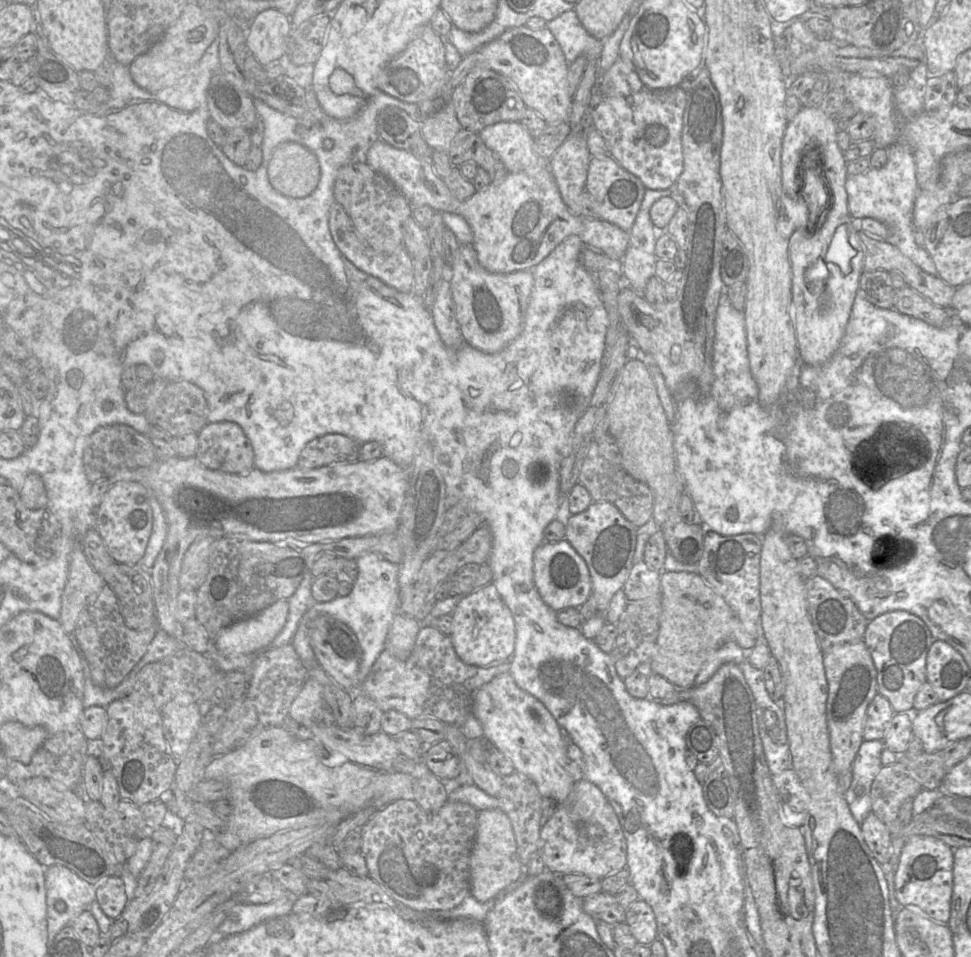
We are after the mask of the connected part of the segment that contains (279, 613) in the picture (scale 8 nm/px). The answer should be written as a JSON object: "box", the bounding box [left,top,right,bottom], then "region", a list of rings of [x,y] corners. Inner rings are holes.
{"box":[215,599,288,657],"region":[[[283,599],[252,617],[234,622],[215,638],[218,652],[225,657],[262,653],[283,629],[288,611],[288,600]]]}

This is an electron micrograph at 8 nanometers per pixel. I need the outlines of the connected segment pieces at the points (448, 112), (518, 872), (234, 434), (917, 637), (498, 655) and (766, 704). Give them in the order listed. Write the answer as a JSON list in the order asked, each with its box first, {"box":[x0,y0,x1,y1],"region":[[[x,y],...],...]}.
[{"box":[421,101,462,152],"region":[[[451,101],[441,110],[422,119],[421,134],[433,150],[448,152],[451,142],[462,126]]]},{"box":[470,808,525,902],"region":[[[500,808],[479,811],[470,856],[470,895],[478,902],[495,898],[525,873],[525,867],[519,860],[512,824],[506,813]]]},{"box":[196,422,255,474],"region":[[[236,422],[208,423],[198,434],[196,459],[206,468],[241,474],[255,468],[250,439]]]},{"box":[863,610,934,713],"region":[[[905,610],[882,613],[867,624],[863,641],[871,654],[877,671],[877,690],[891,704],[895,713],[914,713],[914,699],[921,686],[927,682],[926,658],[934,639],[926,624],[915,614]]]},{"box":[449,583,516,667],"region":[[[493,583],[461,595],[452,618],[453,631],[449,636],[457,656],[465,664],[485,667],[511,661],[516,641],[515,621]]]},{"box":[739,658,786,730],"region":[[[747,658],[739,664],[744,678],[752,692],[756,705],[762,709],[769,709],[776,713],[777,726],[786,730],[786,718],[784,712],[784,700],[774,701],[765,688],[764,672],[755,668]]]}]

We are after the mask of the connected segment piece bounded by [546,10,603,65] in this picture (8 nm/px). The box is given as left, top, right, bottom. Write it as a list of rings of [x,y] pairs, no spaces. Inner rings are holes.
[[[575,10],[560,14],[546,22],[546,26],[556,38],[569,65],[581,55],[588,60],[599,60],[603,40],[595,38],[584,28]]]

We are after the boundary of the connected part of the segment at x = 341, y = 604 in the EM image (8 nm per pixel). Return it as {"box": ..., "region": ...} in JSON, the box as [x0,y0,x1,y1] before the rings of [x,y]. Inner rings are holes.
{"box":[291,553,399,686],"region":[[[374,553],[363,554],[357,559],[358,576],[353,583],[350,594],[337,596],[328,602],[314,602],[301,618],[298,628],[291,640],[295,651],[308,669],[318,665],[310,645],[308,629],[311,621],[320,614],[328,614],[346,624],[356,635],[362,656],[358,673],[358,686],[368,676],[374,662],[385,649],[385,641],[394,616],[399,609],[399,564],[389,562]]]}

